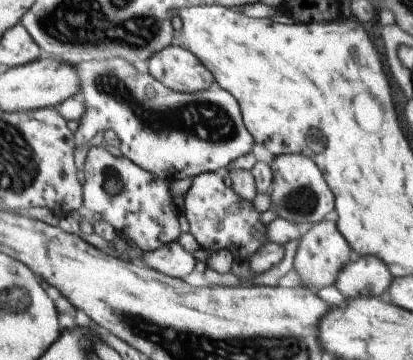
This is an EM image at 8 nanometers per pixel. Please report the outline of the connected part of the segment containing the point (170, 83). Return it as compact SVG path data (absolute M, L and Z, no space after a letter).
M166 46L148 60L148 73L172 91L192 93L208 88L212 74L182 47Z

